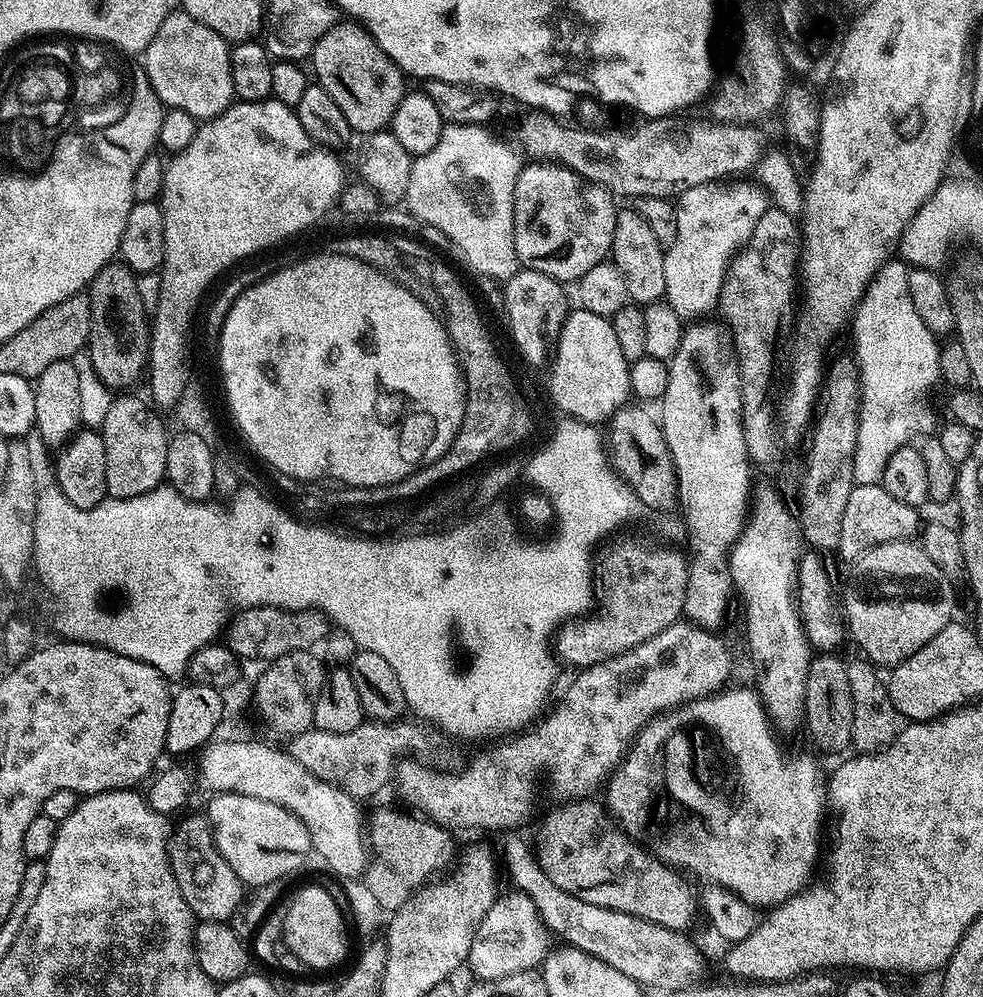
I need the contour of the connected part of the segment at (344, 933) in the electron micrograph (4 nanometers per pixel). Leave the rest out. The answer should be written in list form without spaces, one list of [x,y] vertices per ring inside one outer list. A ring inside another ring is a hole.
[[[312,884],[304,888],[293,900],[287,901],[284,941],[293,954],[307,968],[332,968],[344,960],[348,952],[348,928],[336,900],[324,888]]]

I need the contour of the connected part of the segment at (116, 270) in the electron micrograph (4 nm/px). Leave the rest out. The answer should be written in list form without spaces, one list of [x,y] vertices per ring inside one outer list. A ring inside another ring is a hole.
[[[123,262],[102,266],[86,289],[90,302],[92,329],[88,332],[86,355],[92,360],[96,373],[109,390],[124,390],[127,384],[141,379],[148,362],[150,320],[144,316],[144,300],[140,297],[137,273]]]

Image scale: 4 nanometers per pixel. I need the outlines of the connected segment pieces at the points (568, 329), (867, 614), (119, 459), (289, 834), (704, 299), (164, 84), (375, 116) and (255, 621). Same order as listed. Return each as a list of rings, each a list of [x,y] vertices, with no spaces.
[[[577,307],[564,319],[554,344],[556,361],[550,364],[552,377],[548,380],[548,392],[563,415],[599,425],[600,420],[607,421],[629,403],[632,396],[630,361],[622,354],[609,317],[590,314],[590,310]]]
[[[895,540],[894,542],[886,542],[879,544],[877,548],[871,548],[869,552],[865,552],[859,560],[851,565],[852,577],[848,580],[844,592],[842,588],[842,615],[846,621],[846,632],[858,647],[861,648],[863,655],[867,657],[871,663],[877,666],[895,666],[901,664],[906,658],[910,658],[910,654],[914,654],[918,650],[922,650],[922,646],[926,646],[926,642],[930,642],[930,638],[934,638],[934,634],[938,634],[938,630],[942,630],[948,624],[953,623],[954,616],[952,611],[956,608],[956,592],[952,589],[953,581],[942,570],[938,570],[938,566],[934,566],[934,562],[930,562],[930,558],[926,558],[923,548],[919,543],[912,540]]]
[[[128,394],[113,399],[102,429],[106,446],[106,490],[114,500],[134,498],[165,483],[166,450],[170,439],[170,432],[160,421],[161,413],[147,399],[124,395]]]
[[[222,792],[211,797],[206,815],[212,826],[212,837],[216,849],[226,858],[230,870],[238,874],[241,884],[257,888],[266,882],[281,881],[284,876],[296,872],[304,864],[304,859],[312,852],[312,839],[302,826],[302,822],[290,810],[278,806],[274,802],[262,802],[262,798],[250,798],[246,794]]]
[[[717,182],[694,186],[675,197],[678,238],[664,253],[664,300],[685,322],[700,322],[717,311],[724,276],[733,256],[747,244],[758,218],[770,206],[764,188],[757,183]]]
[[[183,10],[172,12],[158,26],[158,34],[142,53],[142,65],[152,89],[165,109],[186,110],[197,122],[213,120],[234,103],[234,82],[230,78],[230,44],[210,26],[202,26]]]
[[[344,18],[330,30],[326,30],[326,34],[322,34],[322,38],[318,38],[318,42],[314,46],[310,57],[311,64],[310,72],[315,83],[320,84],[322,90],[326,90],[326,94],[330,94],[330,98],[334,98],[338,110],[342,110],[342,114],[346,114],[346,122],[353,133],[383,132],[391,125],[394,110],[398,110],[398,106],[406,94],[406,87],[404,88],[406,76],[401,72],[400,67],[389,58],[386,50],[382,50],[382,46],[378,46],[378,42],[368,33],[368,29],[363,24],[351,18]]]
[[[270,606],[241,608],[229,619],[222,633],[222,640],[241,661],[271,662],[291,652],[306,652],[315,649],[328,634],[329,629],[328,617],[323,612],[317,612],[315,608],[297,612]]]

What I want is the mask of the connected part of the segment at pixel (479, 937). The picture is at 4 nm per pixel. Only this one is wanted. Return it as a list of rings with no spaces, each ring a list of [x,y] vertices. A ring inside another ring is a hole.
[[[509,891],[505,896],[504,893],[497,895],[474,934],[466,964],[469,969],[472,967],[477,981],[497,980],[510,974],[539,969],[550,951],[550,933],[534,902],[524,892]]]

